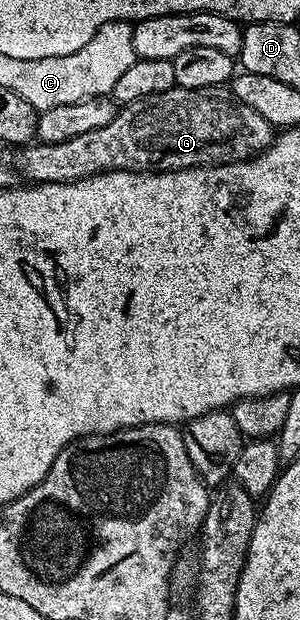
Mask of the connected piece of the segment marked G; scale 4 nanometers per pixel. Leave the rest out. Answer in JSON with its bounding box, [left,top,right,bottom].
[16,86,275,184]

